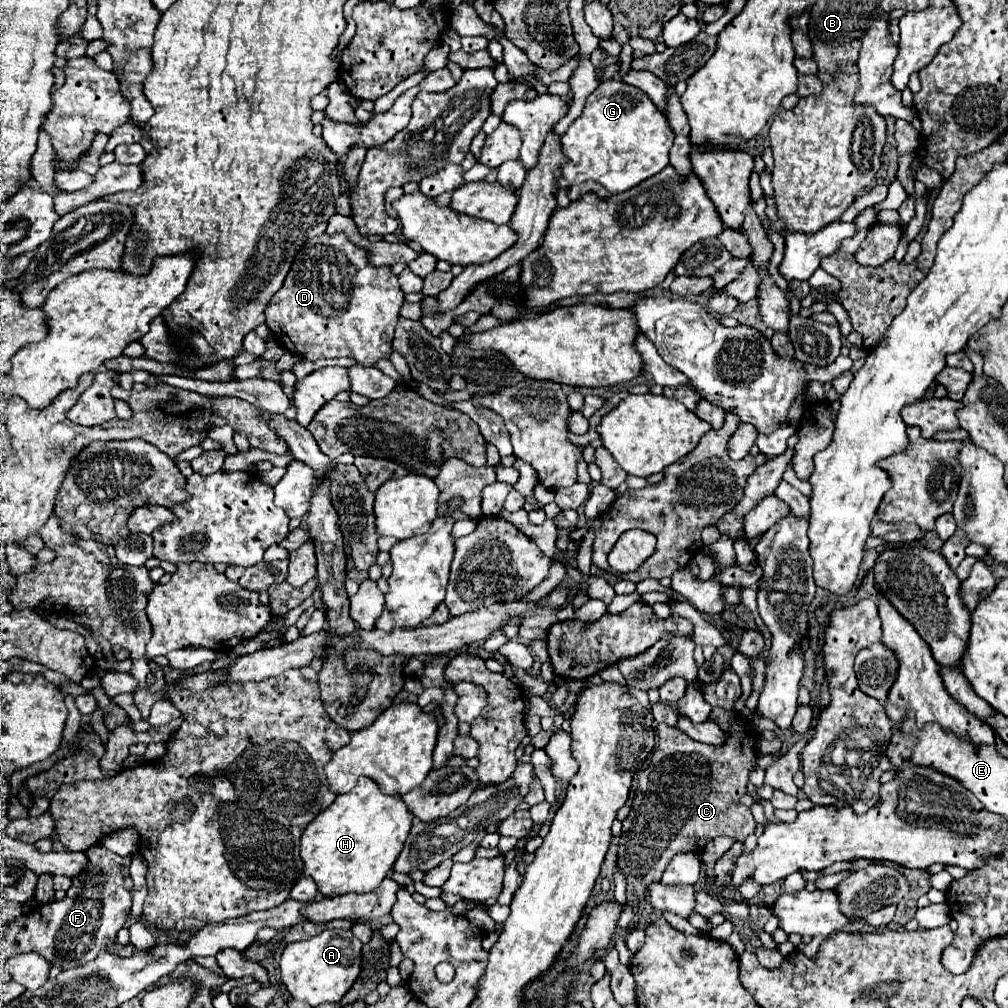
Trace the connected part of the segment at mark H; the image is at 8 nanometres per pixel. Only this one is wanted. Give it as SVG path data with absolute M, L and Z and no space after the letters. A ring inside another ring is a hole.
M360 777L350 793L338 795L336 801L304 829L300 843L304 875L312 877L326 897L376 889L400 855L412 819L412 813L408 813L398 793L380 793L380 787L372 779Z

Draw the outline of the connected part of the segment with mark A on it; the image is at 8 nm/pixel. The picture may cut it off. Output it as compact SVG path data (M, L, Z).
M326 929L312 939L288 943L280 957L282 983L292 999L306 1001L312 1007L340 1001L360 975L360 939L350 929Z

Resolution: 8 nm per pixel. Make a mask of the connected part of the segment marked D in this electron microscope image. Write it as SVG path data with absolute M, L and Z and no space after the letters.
M342 233L334 237L320 235L308 239L304 249L296 255L284 285L266 307L266 325L272 329L284 349L308 361L324 357L352 357L364 367L374 367L376 361L388 359L394 351L392 337L402 303L404 293L400 289L398 277L392 275L390 267L372 267L368 263L368 253L350 243Z

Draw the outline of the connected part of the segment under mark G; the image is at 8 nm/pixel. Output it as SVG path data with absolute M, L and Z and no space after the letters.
M608 79L588 97L582 115L570 125L560 141L566 157L566 165L560 167L560 171L566 183L580 185L596 181L614 195L636 187L668 165L674 133L666 115L656 109L644 91L624 81Z

